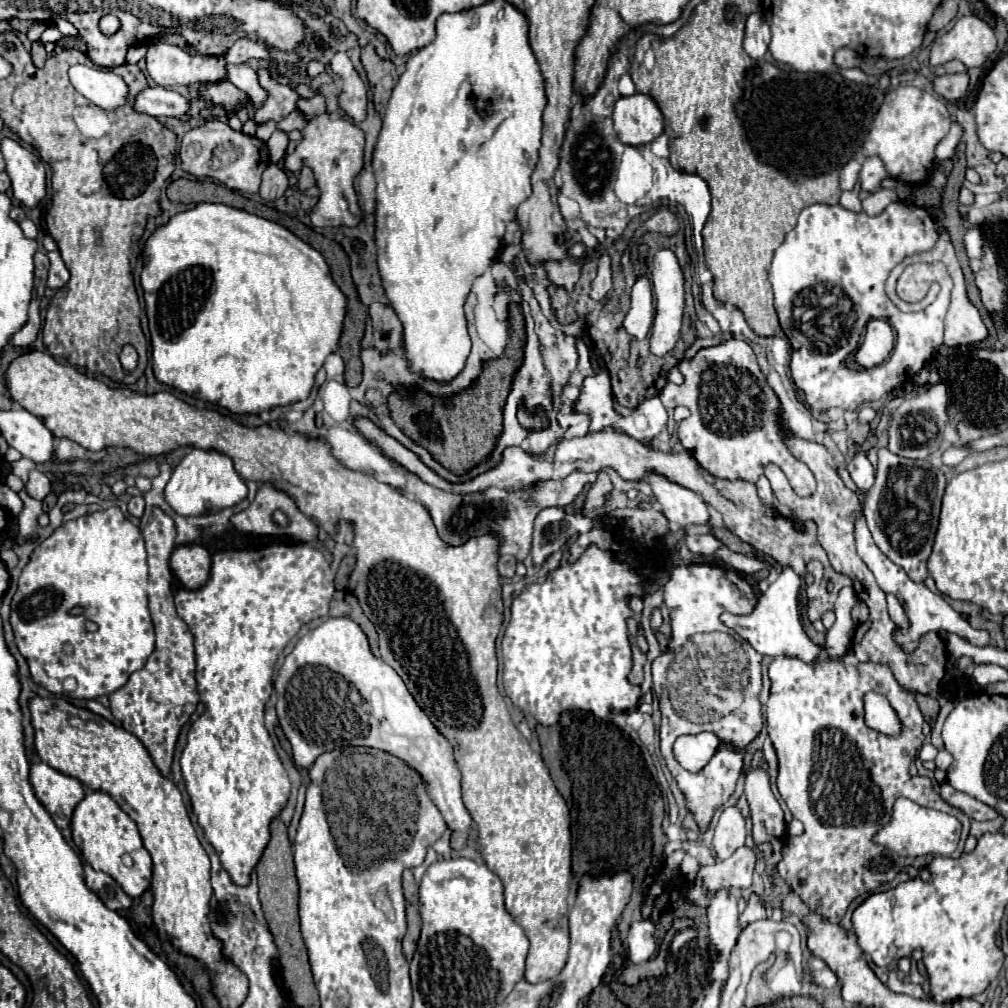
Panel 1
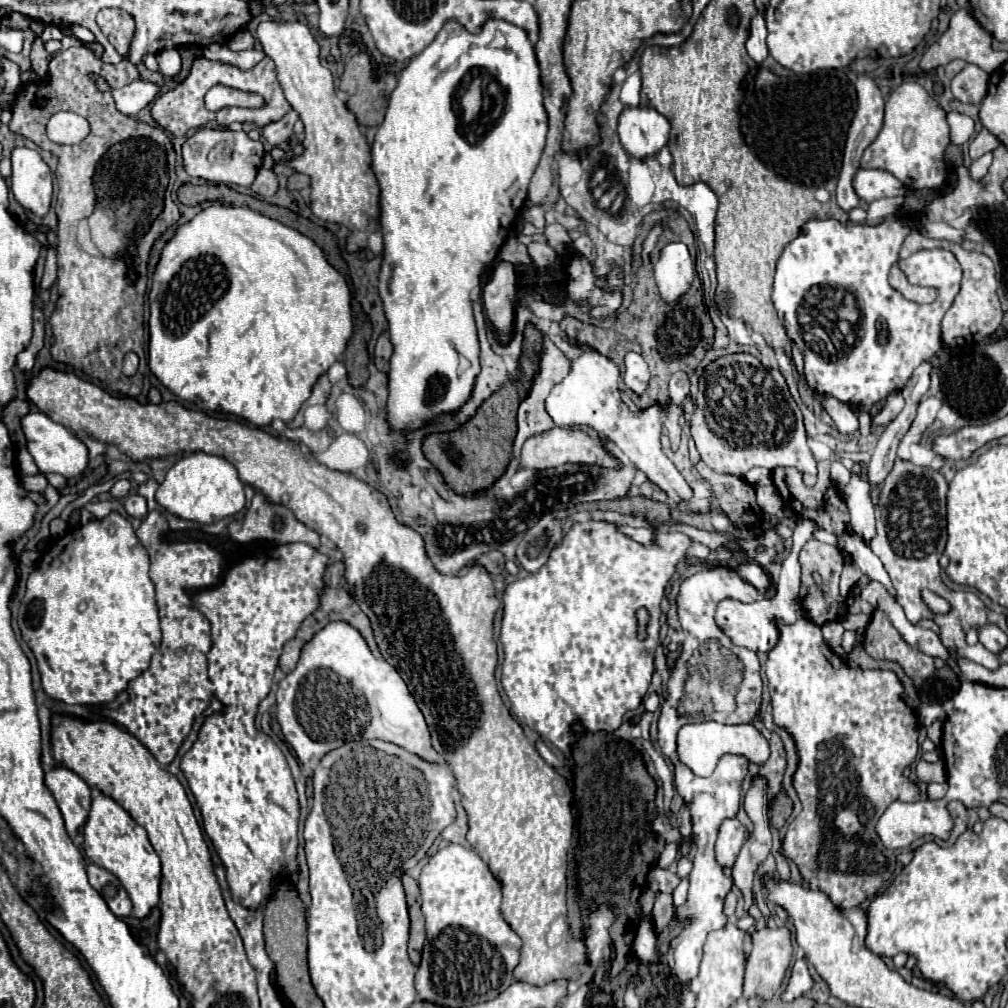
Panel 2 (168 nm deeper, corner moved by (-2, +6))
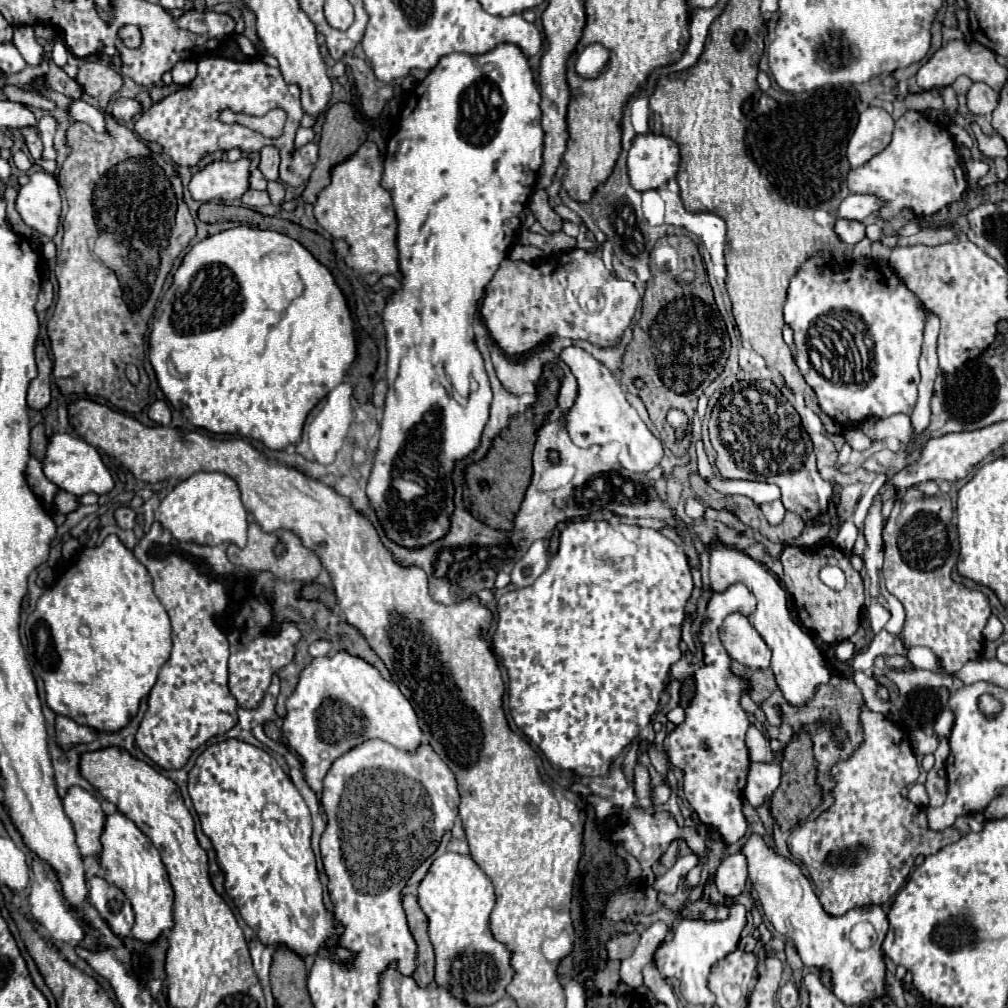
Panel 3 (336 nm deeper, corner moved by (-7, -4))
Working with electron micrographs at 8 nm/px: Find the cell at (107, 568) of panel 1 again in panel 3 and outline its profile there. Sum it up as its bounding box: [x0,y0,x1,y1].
[25,534,171,732]

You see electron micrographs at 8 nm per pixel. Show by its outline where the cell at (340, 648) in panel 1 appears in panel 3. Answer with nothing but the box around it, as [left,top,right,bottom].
[283,650,423,792]

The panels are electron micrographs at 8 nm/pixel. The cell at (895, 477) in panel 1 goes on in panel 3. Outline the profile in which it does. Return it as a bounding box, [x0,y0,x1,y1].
[865,486,991,674]

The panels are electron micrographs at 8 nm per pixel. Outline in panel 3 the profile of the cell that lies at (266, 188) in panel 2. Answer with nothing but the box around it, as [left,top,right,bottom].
[241,190,271,208]

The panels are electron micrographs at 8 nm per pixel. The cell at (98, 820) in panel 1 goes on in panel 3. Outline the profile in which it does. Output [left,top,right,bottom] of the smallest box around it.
[99,814,173,942]

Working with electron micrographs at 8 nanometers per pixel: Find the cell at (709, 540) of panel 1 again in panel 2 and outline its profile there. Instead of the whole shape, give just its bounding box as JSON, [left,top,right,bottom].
[500,518,688,752]

